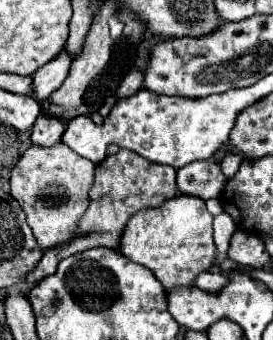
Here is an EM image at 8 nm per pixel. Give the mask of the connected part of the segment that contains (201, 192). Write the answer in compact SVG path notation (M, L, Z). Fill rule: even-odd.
M212 156L202 162L190 162L178 170L178 190L182 194L192 194L202 200L220 198L224 176L220 170L220 162Z

